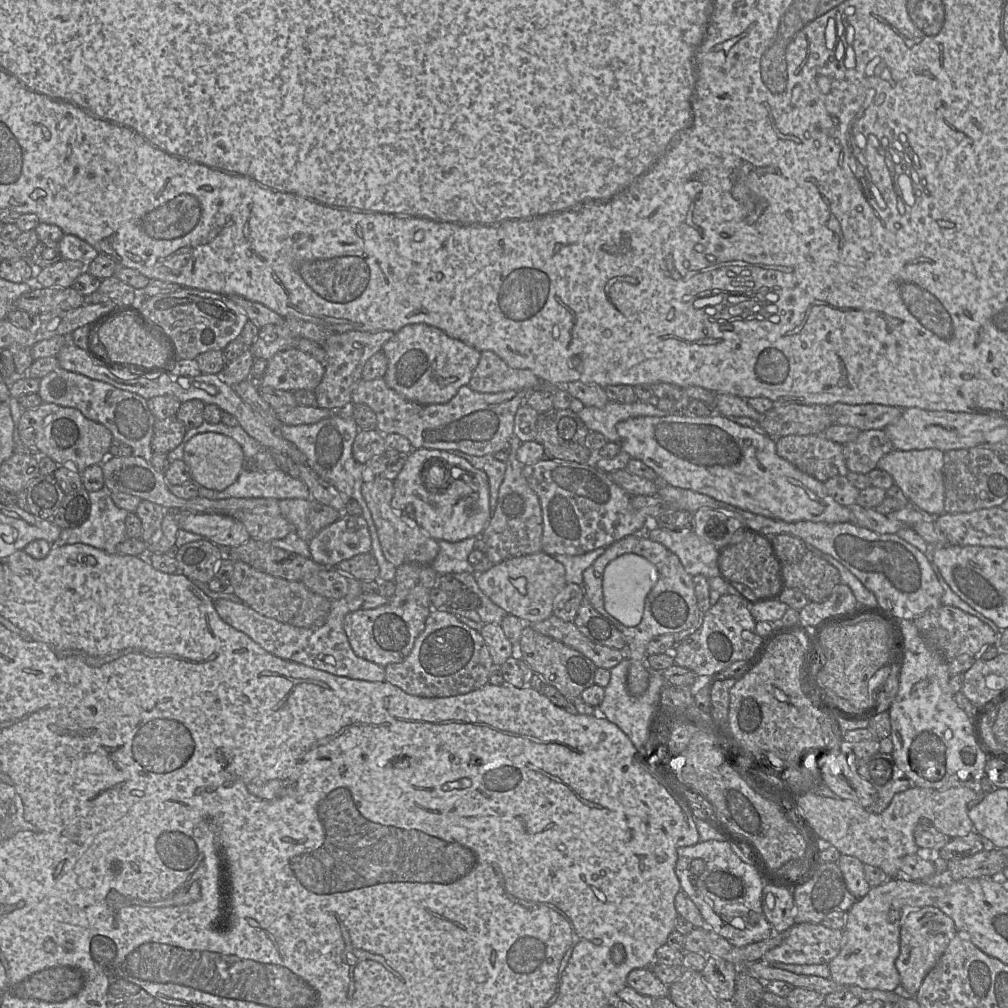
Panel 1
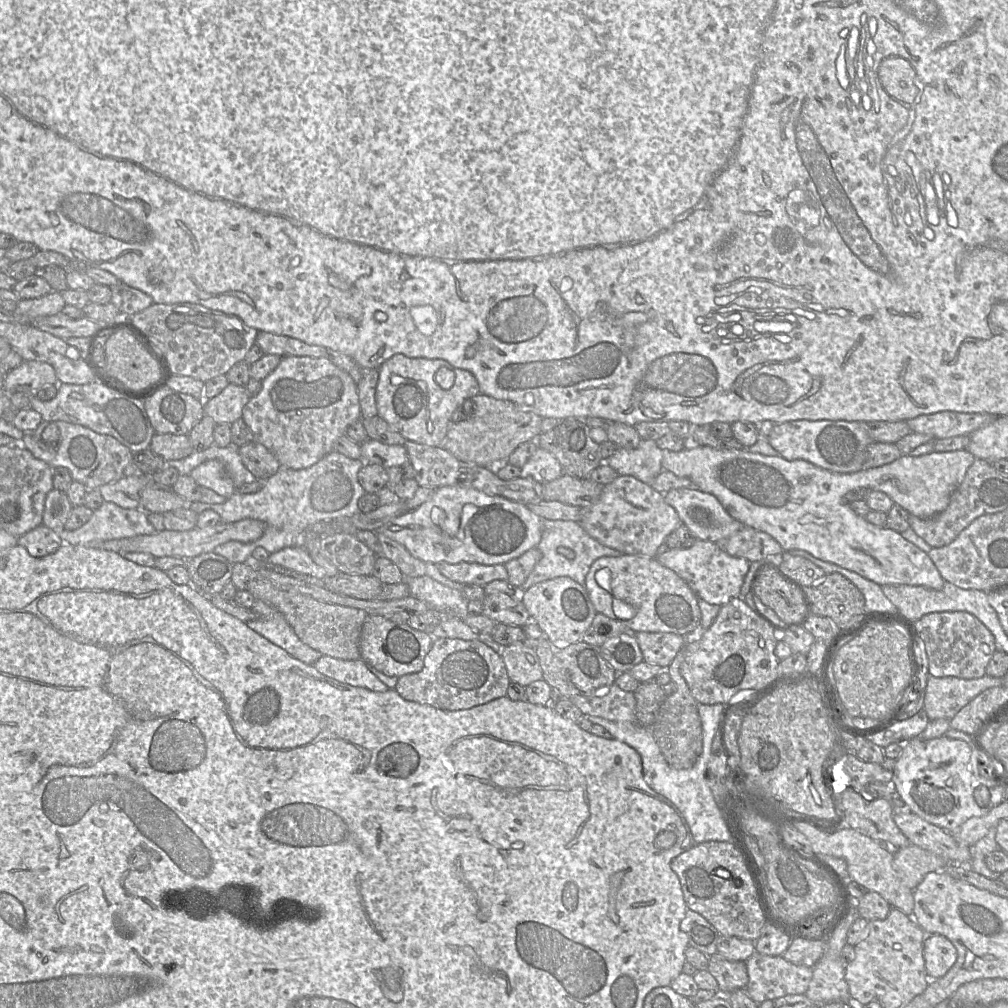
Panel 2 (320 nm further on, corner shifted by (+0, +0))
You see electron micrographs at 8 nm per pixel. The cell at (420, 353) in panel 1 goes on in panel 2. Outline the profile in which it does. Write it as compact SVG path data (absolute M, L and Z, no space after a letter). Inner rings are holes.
M395 354L378 368L377 411L406 440L442 446L454 411L465 399L480 393L475 376L443 359L409 358Z

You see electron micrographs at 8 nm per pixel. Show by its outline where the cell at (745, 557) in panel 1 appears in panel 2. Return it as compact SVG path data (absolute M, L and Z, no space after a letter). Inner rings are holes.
M772 563L757 570L752 593L777 614L783 626L798 625L810 615L809 606L798 588Z

